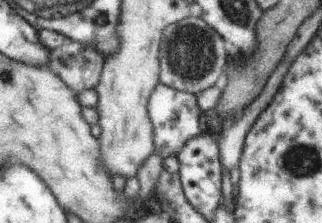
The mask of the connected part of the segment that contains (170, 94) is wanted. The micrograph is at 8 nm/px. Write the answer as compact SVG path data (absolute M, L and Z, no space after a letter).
M168 85L156 87L151 119L155 124L156 154L162 158L178 154L188 140L202 134L196 95L188 94L188 98L178 96L182 96L180 91Z

